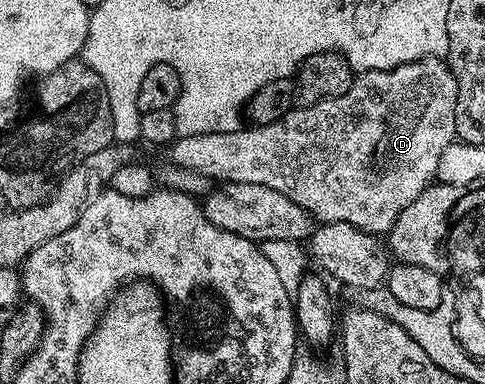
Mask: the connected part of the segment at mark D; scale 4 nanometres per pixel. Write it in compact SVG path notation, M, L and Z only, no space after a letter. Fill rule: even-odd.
M437 57L419 59L390 71L358 74L343 97L319 101L310 107L294 106L279 121L227 133L182 135L171 147L173 163L181 171L204 175L222 184L267 185L267 189L276 189L295 201L318 224L346 223L381 237L395 225L399 213L434 182L444 150L457 139L456 100L457 86L448 62Z

